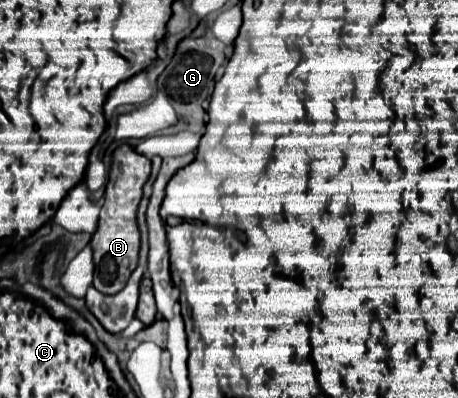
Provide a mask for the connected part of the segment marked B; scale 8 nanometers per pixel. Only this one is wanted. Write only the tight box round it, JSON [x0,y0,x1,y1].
[91,145,151,295]

